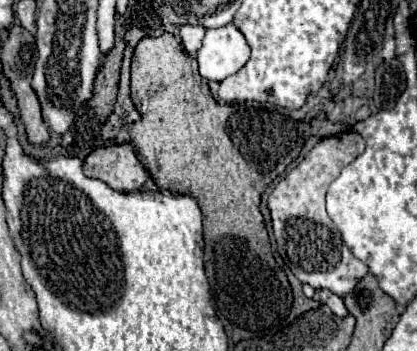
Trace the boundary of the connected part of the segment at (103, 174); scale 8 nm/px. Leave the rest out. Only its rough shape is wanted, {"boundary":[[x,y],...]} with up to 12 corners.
{"boundary":[[130,143],[94,149],[88,177],[116,191],[138,191],[148,171]]}

